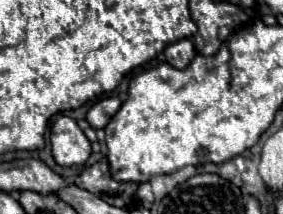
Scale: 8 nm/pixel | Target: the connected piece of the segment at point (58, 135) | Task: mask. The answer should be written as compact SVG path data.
M59 116L51 126L53 158L59 166L81 166L91 154L91 144L69 116Z

